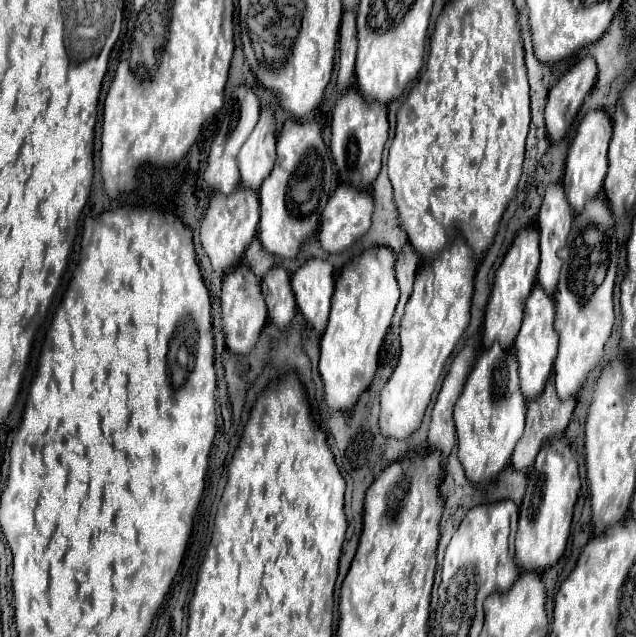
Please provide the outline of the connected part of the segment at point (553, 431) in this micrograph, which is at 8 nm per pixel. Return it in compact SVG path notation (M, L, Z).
M551 377L551 379L547 381L547 385L545 385L545 391L543 391L537 399L533 399L533 401L527 403L527 427L525 427L525 435L523 435L521 441L517 443L517 449L515 449L515 453L513 453L511 465L513 465L517 471L527 473L527 471L533 467L533 461L535 461L535 457L537 457L541 445L543 445L547 439L555 437L555 435L561 435L561 433L567 429L573 409L575 409L575 401L573 401L573 399L561 401L561 399L557 397L555 381L553 381L553 377Z

